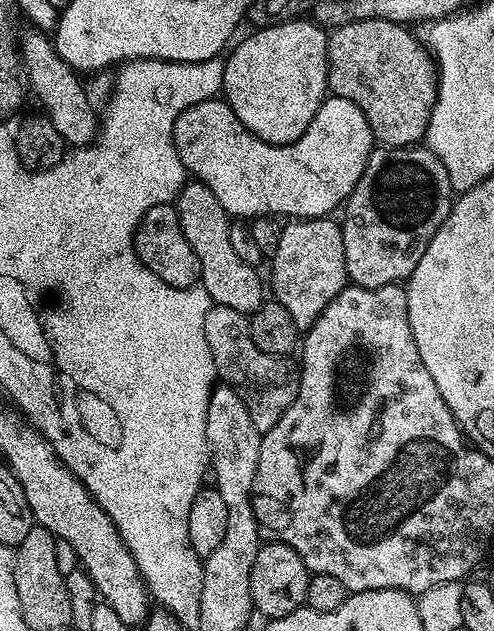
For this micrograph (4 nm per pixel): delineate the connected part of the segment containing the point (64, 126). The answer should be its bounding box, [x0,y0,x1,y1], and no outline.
[19,30,99,147]

